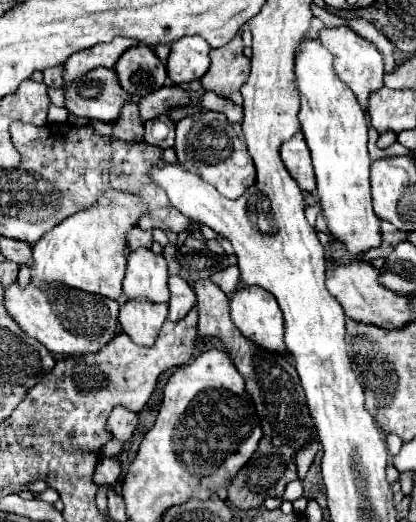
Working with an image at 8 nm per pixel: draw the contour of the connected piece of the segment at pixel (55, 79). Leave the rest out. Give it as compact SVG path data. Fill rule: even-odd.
M62 66L44 70L44 84L48 88L62 88Z

